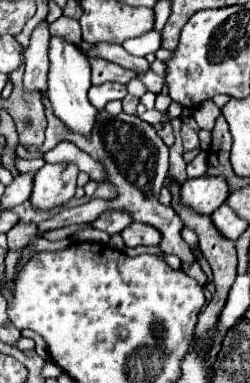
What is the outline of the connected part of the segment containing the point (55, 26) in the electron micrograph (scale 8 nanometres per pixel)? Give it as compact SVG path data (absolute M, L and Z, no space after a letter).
M59 17L57 21L53 21L49 25L49 31L51 35L57 35L57 37L63 37L65 41L73 43L79 47L79 43L83 41L81 39L81 27L79 27L79 21L77 19L69 19L69 17Z

